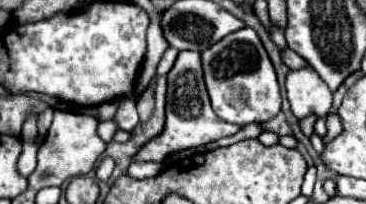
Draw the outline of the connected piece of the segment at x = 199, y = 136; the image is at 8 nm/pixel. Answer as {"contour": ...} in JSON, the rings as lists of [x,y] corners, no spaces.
{"contour":[[[181,51],[177,55],[177,61],[173,69],[167,73],[167,105],[165,105],[165,127],[163,131],[153,137],[149,143],[145,143],[133,157],[133,161],[157,161],[161,163],[165,157],[185,151],[191,147],[207,145],[211,141],[217,141],[225,135],[233,135],[241,125],[227,123],[219,119],[209,103],[209,95],[203,81],[203,67],[201,67],[201,53],[199,51]]]}

